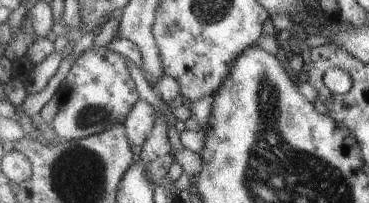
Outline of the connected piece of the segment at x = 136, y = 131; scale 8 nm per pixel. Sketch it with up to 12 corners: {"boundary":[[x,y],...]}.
{"boundary":[[139,99],[124,122],[131,146],[143,146],[158,112]]}

